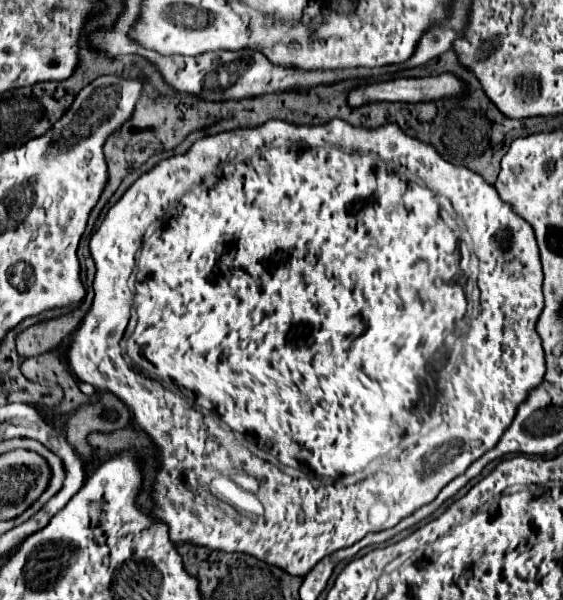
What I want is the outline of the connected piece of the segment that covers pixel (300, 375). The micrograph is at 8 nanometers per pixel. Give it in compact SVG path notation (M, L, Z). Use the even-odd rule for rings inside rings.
M337 118L323 126L295 126L283 120L269 120L259 128L241 128L241 130L207 136L203 140L197 140L191 146L191 150L185 152L183 156L171 156L167 160L161 160L151 172L143 174L109 210L101 228L91 236L89 246L97 266L95 282L93 282L95 300L91 310L87 312L87 318L83 318L79 330L75 330L73 334L67 352L69 366L71 372L77 376L77 380L89 382L99 390L111 390L113 394L117 394L129 406L135 424L143 428L159 446L161 472L157 474L157 482L153 488L155 502L157 502L157 510L153 514L159 520L167 522L169 536L173 542L195 542L197 546L207 546L211 550L245 552L267 564L279 566L291 572L293 576L305 576L325 556L341 548L353 546L369 532L387 530L395 526L401 518L413 514L417 508L429 504L441 492L443 486L447 486L455 476L463 474L477 458L481 458L487 450L491 450L499 442L505 428L509 428L517 412L517 406L527 398L527 392L543 380L545 374L545 354L541 348L541 338L535 330L535 324L543 310L543 290L541 290L543 268L539 258L539 246L531 226L523 222L517 214L513 214L511 206L507 206L499 198L495 186L483 182L479 174L449 164L435 152L433 146L427 146L403 134L397 126L381 126L375 130L367 130L367 128L355 128ZM139 242L141 242L141 258L137 262L139 268L137 292L133 294L127 286L127 280L135 268ZM133 298L135 298L139 320L133 334L129 336L127 352L133 364L137 364L139 368L125 362L120 346L123 332L131 318ZM462 339L465 339L465 352L463 352L463 360L457 364L457 372L453 376L439 376L441 362L433 364L433 361L443 361L450 357L446 350L440 349L452 347L453 344L463 344ZM147 374L161 376L177 388L183 386L195 392L197 404L201 408L191 398L185 398L183 394L171 388L165 388L163 384L149 378ZM203 408L217 410L223 422L219 422L219 418L211 414L205 414ZM235 430L255 436L257 442L267 452L277 456L285 466L299 468L311 474L303 478L295 478L279 470L275 464L261 460L247 448L239 446ZM395 446L401 448L401 456L397 460L388 460L389 450L393 450ZM339 474L349 474L351 479L356 481L355 484L343 484L343 482L325 484L321 480L321 476L339 478ZM216 477L219 477L217 498L231 505L238 514L227 506L215 506L207 502L197 492L201 478L203 478L203 485L208 486Z

